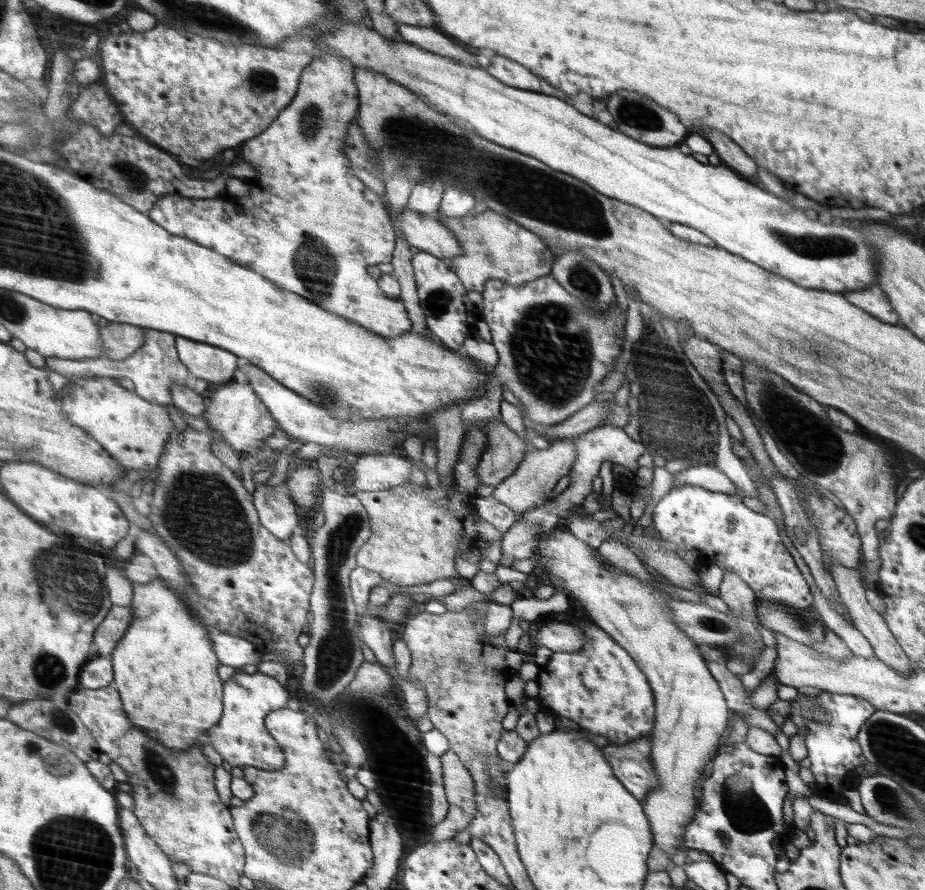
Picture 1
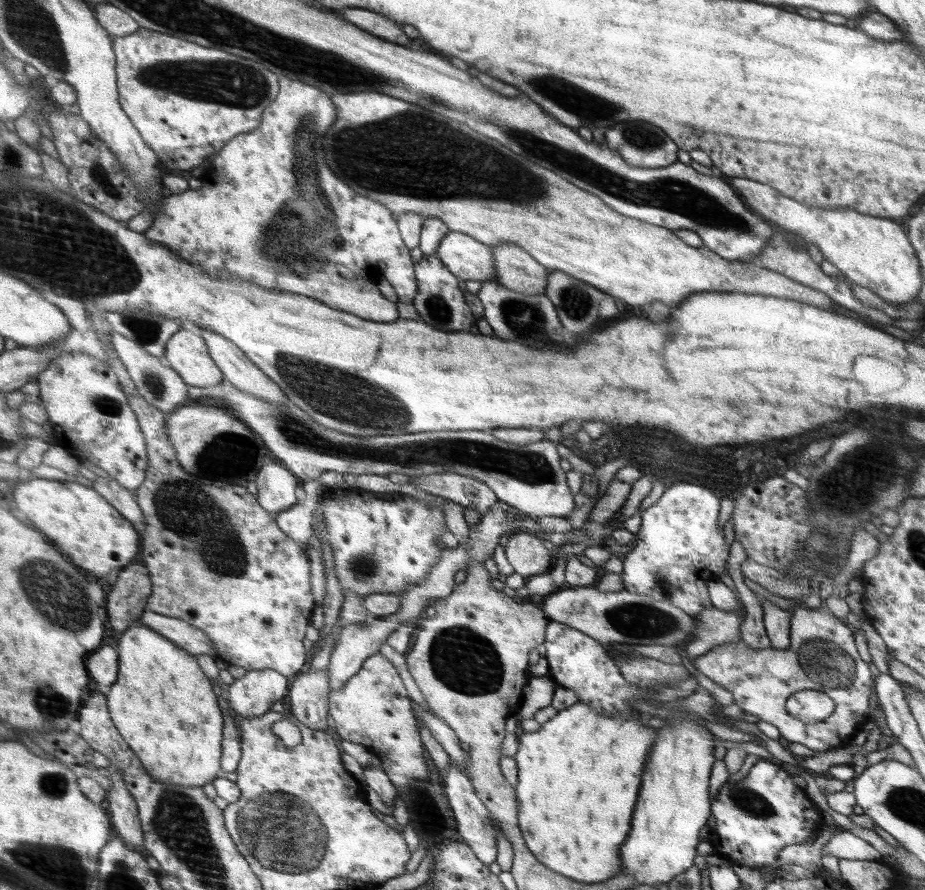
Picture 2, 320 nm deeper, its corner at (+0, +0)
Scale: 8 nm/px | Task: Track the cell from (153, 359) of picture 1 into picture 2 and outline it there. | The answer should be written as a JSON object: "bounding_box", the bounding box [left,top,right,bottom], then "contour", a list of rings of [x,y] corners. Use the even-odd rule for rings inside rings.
{"bounding_box":[105,310,183,359],"contour":[[[128,310],[128,312],[105,312],[106,319],[112,325],[112,331],[136,342],[146,352],[162,359],[165,346],[170,337],[182,329],[183,324],[168,320],[158,314]]]}

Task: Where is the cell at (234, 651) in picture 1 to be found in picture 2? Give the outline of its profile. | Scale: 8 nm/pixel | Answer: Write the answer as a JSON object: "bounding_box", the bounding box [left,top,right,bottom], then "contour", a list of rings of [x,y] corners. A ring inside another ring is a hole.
{"bounding_box":[140,611,217,658],"contour":[[[145,611],[140,618],[144,626],[151,628],[172,640],[186,652],[198,654],[207,654],[216,658],[217,649],[211,638],[202,632],[200,628],[194,628],[194,625],[188,624],[178,618],[164,616],[162,613]]]}

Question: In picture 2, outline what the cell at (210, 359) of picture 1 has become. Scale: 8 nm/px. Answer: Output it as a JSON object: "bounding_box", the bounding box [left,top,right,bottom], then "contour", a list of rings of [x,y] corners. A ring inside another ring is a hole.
{"bounding_box":[162,329,222,386],"contour":[[[180,329],[166,343],[162,359],[188,386],[214,386],[222,382],[222,371],[214,364],[202,335]]]}

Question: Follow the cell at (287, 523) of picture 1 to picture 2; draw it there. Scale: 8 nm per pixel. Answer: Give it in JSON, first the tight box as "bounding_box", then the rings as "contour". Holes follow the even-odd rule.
{"bounding_box":[257,463,298,515],"contour":[[[277,463],[266,465],[258,473],[257,500],[266,510],[276,515],[297,503],[294,490],[298,486],[296,475]]]}

